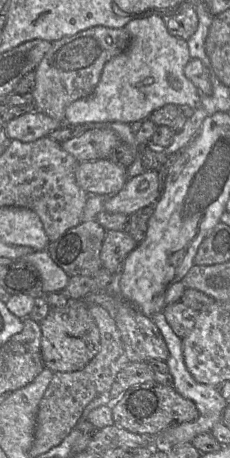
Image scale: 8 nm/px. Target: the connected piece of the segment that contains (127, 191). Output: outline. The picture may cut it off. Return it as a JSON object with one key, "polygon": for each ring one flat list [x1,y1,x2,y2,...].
{"polygon":[[144,171,136,177,129,178,118,193,106,198,104,210,130,216,144,207,154,206,161,193,160,172]]}

